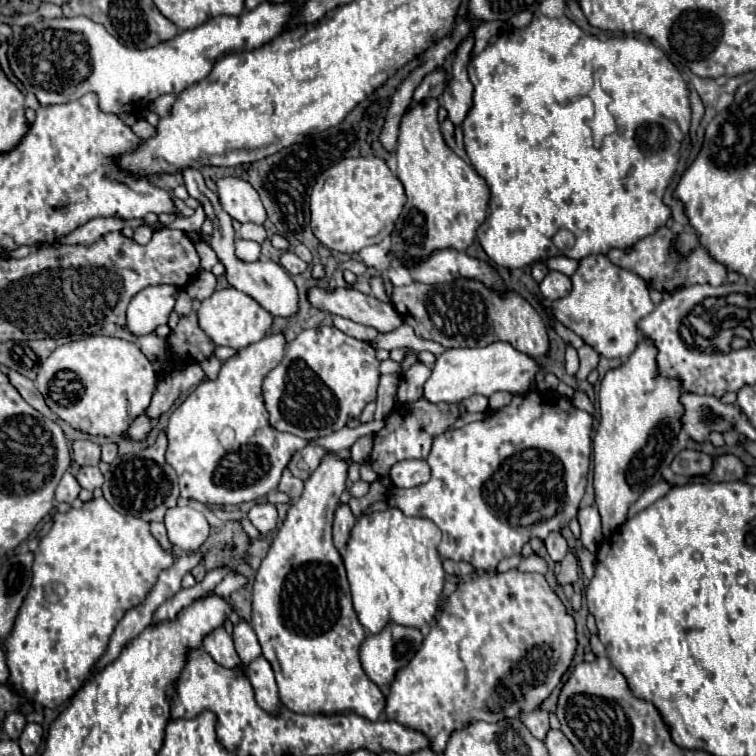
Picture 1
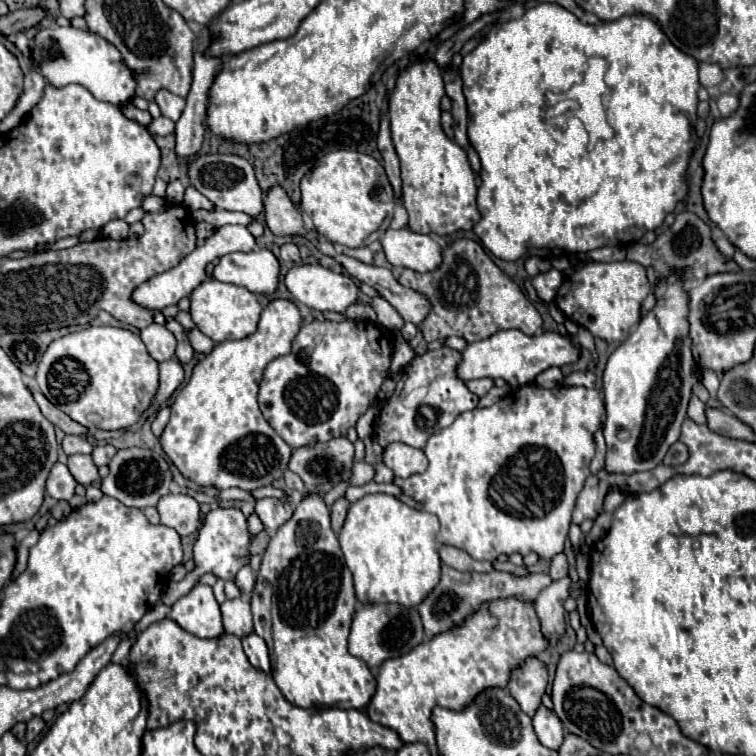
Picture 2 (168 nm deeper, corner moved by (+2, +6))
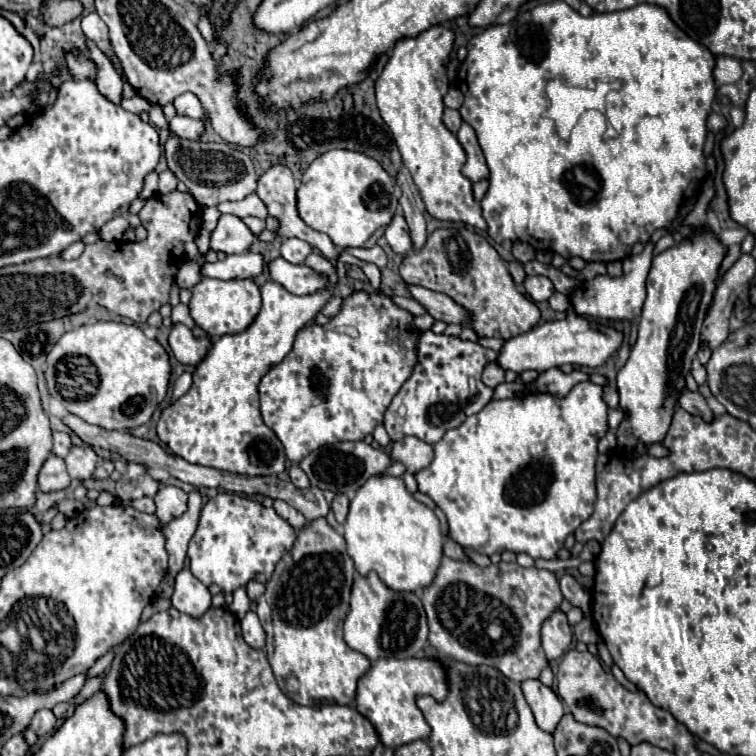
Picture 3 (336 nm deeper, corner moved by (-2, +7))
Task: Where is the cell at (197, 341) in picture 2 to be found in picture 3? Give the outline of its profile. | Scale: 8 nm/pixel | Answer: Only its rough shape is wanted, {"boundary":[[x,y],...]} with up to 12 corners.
{"boundary":[[178,303],[172,309],[172,323],[194,327],[188,305]]}

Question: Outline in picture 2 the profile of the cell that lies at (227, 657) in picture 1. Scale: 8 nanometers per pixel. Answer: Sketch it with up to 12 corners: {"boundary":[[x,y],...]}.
{"boundary":[[194,586],[170,618],[204,640],[224,634],[210,586]]}

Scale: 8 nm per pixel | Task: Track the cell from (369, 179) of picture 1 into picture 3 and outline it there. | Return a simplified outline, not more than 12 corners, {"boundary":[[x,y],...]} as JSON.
{"boundary":[[332,149],[296,191],[340,249],[373,247],[396,213],[378,161]]}

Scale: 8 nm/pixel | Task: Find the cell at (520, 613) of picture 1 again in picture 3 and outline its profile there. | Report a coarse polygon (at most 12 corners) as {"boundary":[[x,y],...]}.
{"boundary":[[378,659],[356,711],[386,747],[428,739],[416,695],[442,701],[438,659]]}

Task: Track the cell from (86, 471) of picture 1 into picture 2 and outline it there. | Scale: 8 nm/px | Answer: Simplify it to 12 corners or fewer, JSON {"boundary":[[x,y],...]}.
{"boundary":[[92,456],[68,458],[68,470],[84,486],[100,480]]}

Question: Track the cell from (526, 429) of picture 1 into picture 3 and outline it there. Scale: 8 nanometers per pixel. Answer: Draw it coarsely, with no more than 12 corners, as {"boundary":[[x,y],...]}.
{"boundary":[[602,387],[490,401],[418,489],[452,541],[554,559],[592,515]]}

